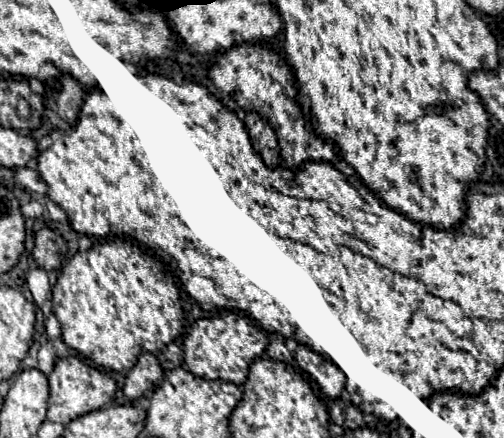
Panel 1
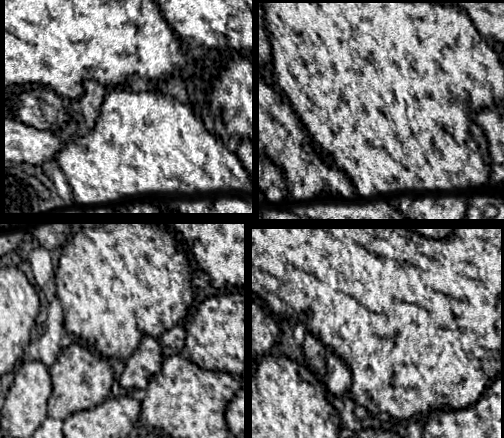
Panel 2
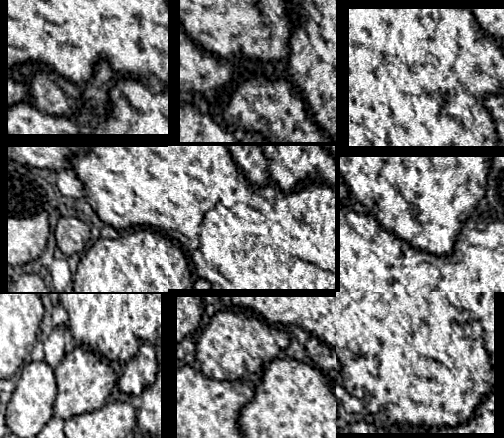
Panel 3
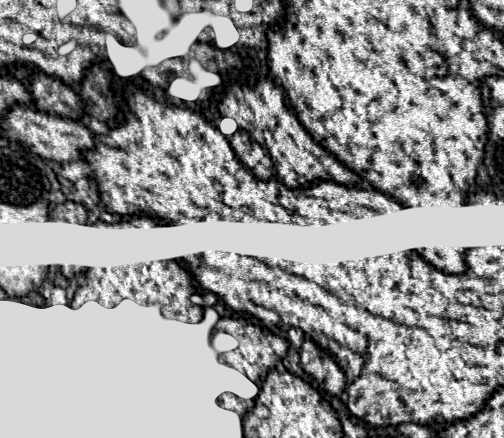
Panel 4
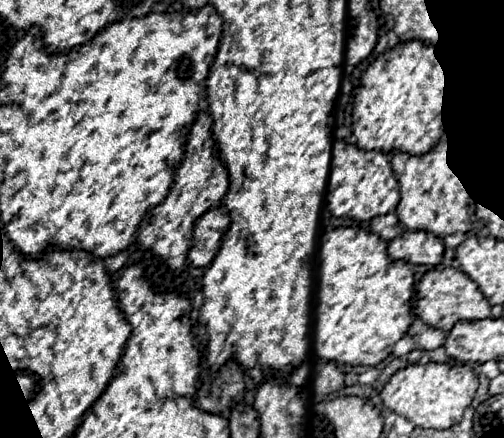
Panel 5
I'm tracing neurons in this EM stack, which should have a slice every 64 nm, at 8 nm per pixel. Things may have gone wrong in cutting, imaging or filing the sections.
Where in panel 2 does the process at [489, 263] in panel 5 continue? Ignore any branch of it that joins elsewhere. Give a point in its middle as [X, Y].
[97, 431]

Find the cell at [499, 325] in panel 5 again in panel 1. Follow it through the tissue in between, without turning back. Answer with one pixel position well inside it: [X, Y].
[25, 410]

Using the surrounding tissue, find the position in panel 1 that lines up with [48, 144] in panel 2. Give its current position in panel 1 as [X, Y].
[37, 150]

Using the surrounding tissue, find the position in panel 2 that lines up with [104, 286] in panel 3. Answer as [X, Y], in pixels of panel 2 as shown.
[90, 279]

